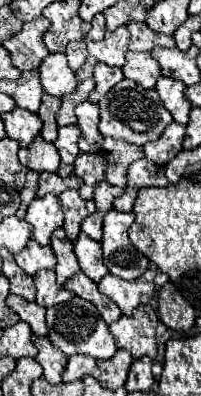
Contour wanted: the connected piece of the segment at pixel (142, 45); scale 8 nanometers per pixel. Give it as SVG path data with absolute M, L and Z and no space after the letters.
M139 21L139 23L129 23L127 25L129 33L131 33L131 41L129 41L129 51L151 51L155 47L175 47L175 39L171 35L163 35L163 33L155 33L147 27L147 23Z

